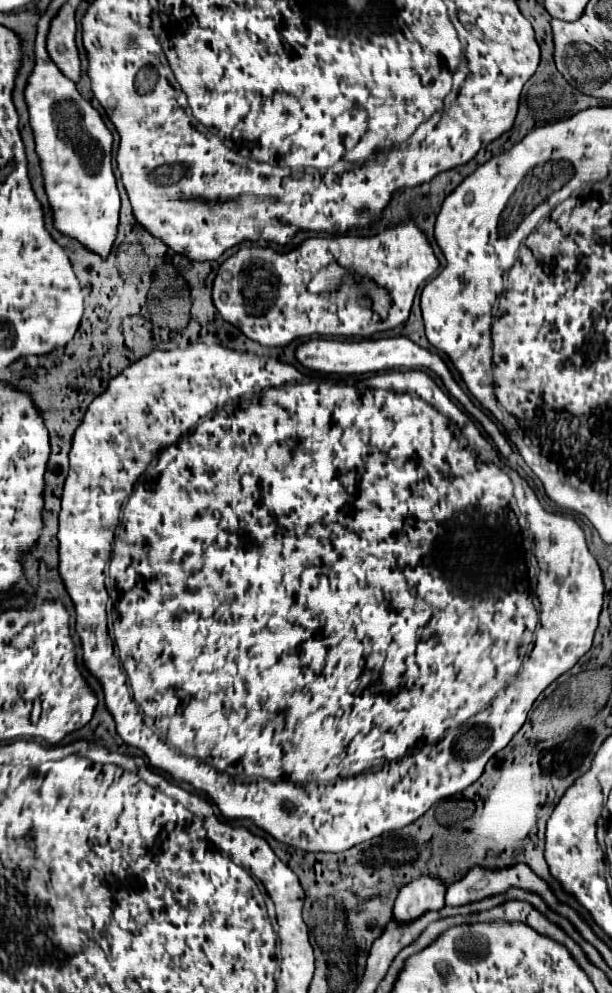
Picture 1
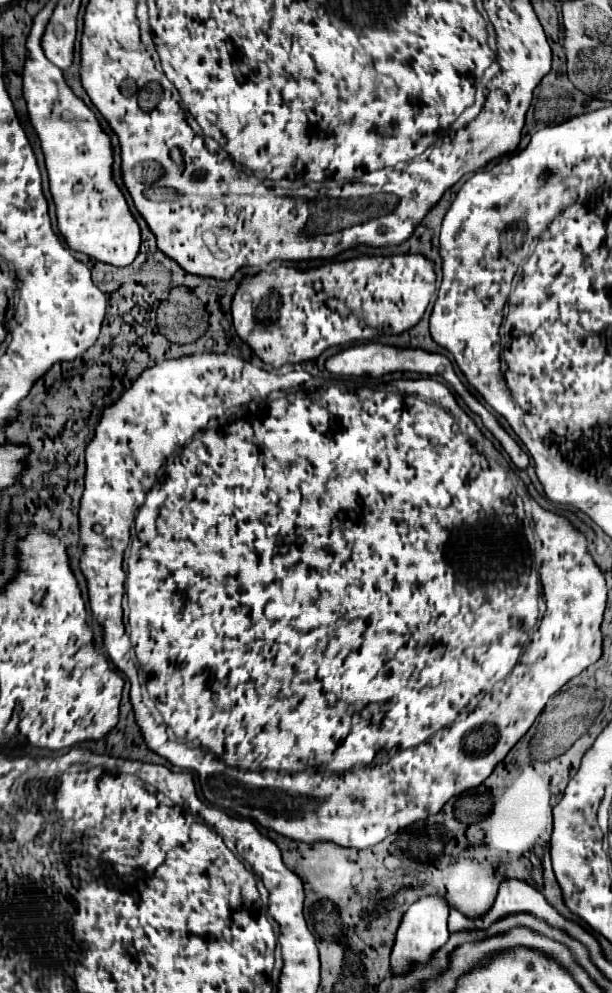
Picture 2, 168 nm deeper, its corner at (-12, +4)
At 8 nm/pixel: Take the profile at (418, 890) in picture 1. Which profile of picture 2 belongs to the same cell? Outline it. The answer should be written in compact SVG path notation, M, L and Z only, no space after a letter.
M423 896L415 904L411 904L397 930L397 940L391 952L391 970L405 972L415 960L427 962L431 952L441 948L449 938L447 918L449 918L449 904L445 902L443 896Z

